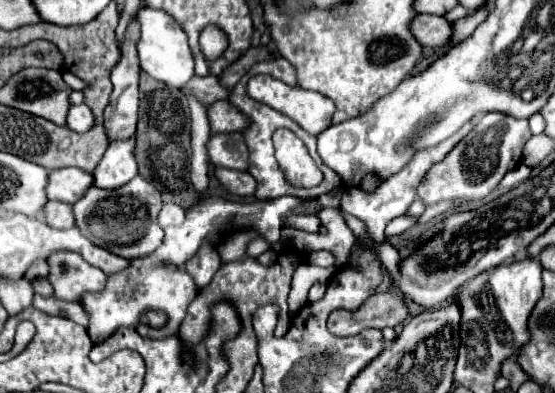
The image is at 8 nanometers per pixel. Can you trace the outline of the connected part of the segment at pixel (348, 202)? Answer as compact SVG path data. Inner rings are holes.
M470 121L470 123L466 123L466 127L462 127L460 131L458 131L458 135L454 135L454 137L450 137L446 143L440 143L438 147L432 147L430 151L418 151L418 155L414 155L414 159L410 159L410 163L398 173L398 175L392 175L386 183L382 183L380 187L376 187L374 191L360 191L360 189L356 189L356 187L350 187L350 189L346 189L344 191L344 195L342 195L342 205L340 205L340 209L342 211L346 211L346 213L352 213L352 215L356 215L364 225L366 225L366 235L368 237L372 237L374 241L384 241L386 237L384 237L384 227L388 225L388 221L392 221L392 219L396 219L396 217L400 217L400 215L404 215L406 211L408 211L408 207L412 205L412 201L416 199L416 187L418 187L418 183L422 181L422 175L434 165L434 163L438 163L440 159L444 159L444 155L458 143L458 141L462 141L464 139L464 135L468 135L468 131L474 127L474 121Z

